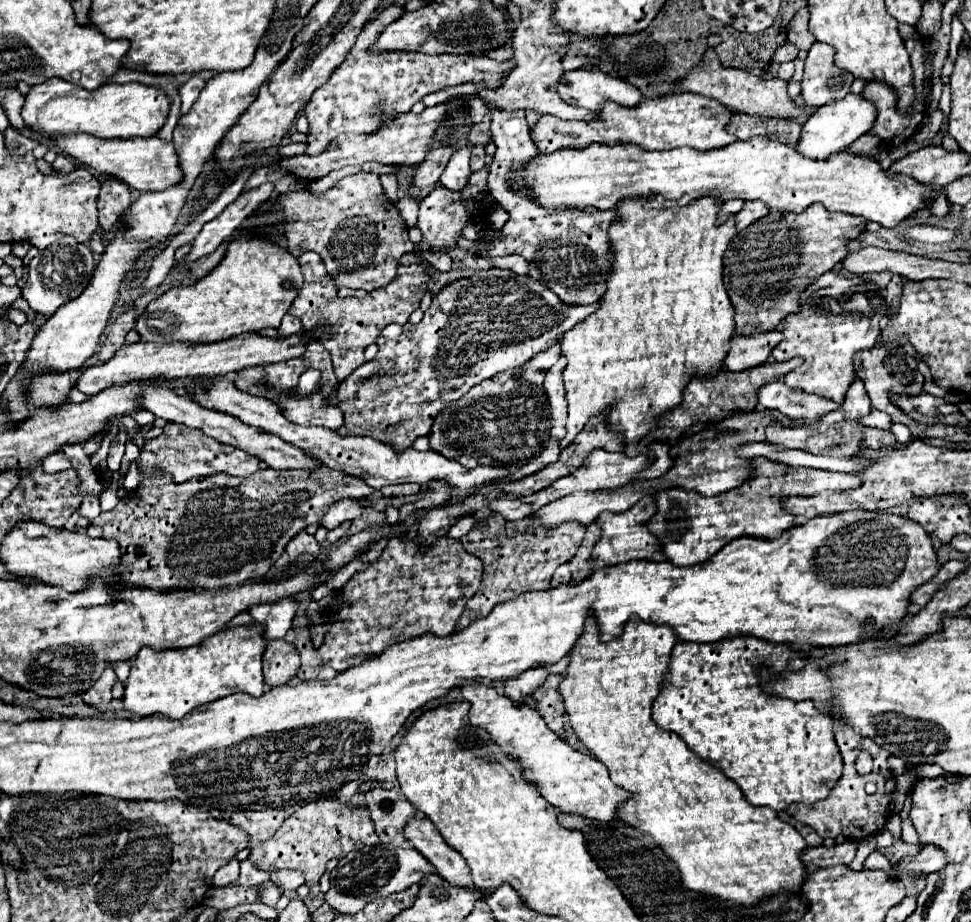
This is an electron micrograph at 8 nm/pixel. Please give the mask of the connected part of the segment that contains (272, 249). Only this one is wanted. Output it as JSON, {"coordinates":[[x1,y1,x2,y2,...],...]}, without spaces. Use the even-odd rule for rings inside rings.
{"coordinates":[[238,236,228,244,222,264,214,272,206,274,192,286,178,286,164,292,160,298,152,300,142,316,138,318,136,330,144,342,192,342,192,344,210,344,220,342,244,332,258,332,260,328,278,328,282,316,292,306,304,284,300,262,286,248,270,244,270,240,254,240,254,236]]}

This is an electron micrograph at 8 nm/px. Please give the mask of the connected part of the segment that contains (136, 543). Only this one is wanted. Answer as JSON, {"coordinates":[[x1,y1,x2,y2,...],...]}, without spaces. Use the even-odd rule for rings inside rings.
{"coordinates":[[322,466,318,472,312,472,310,478,312,482,304,470,278,472,274,468,258,470,248,478,214,474,184,484,174,484,170,476,160,476,150,480,150,484,142,484,138,496,120,500,114,510,102,512,94,524,104,530,104,538,112,538,120,544,122,574,126,574,126,582,132,582,132,586,152,588,158,592,178,588,236,586,264,576,282,556,286,544,308,524,316,524,326,514,330,504,342,498,370,498,376,492,356,476,346,476,326,466]]}

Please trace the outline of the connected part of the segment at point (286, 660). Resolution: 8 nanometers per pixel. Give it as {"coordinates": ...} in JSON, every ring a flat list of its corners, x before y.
{"coordinates":[[270,640,264,652,264,682,268,686,282,686,300,670,300,656,294,644,286,640]]}

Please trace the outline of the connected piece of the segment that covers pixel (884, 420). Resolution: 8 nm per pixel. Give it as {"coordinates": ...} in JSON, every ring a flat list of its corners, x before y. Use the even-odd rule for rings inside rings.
{"coordinates":[[872,410,868,416,858,418,858,422,862,422,864,426,882,428,882,430,890,430,890,426,892,426,892,418,886,412,880,412,880,410]]}

